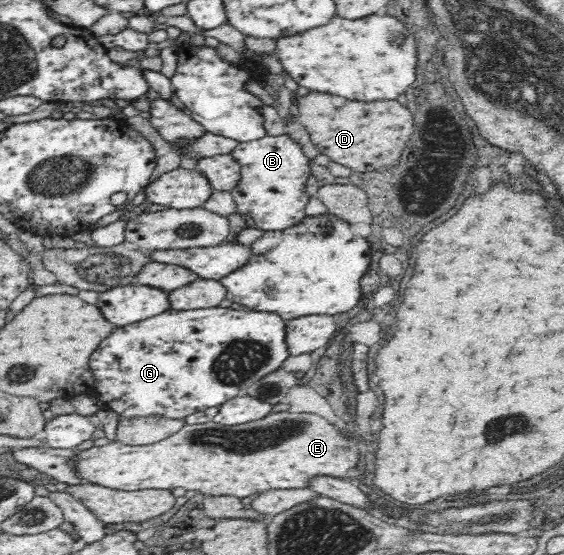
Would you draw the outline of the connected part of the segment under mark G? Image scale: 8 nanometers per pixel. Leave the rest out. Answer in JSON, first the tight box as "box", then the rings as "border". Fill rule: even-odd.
{"box":[90,304,289,420],"border":[[[227,304],[182,311],[168,308],[157,316],[116,328],[101,343],[94,349],[94,357],[90,357],[94,394],[101,408],[111,409],[126,420],[146,417],[182,420],[192,413],[219,407],[282,367],[289,356],[285,320],[275,313],[236,310]]]}

